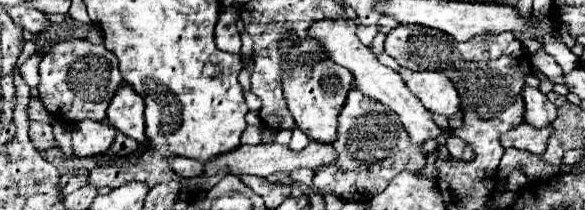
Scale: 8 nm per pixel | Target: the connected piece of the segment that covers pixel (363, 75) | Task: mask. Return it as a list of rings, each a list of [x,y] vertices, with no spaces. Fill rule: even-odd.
[[[339,19],[339,21],[315,21],[315,25],[311,27],[311,37],[319,39],[319,43],[327,49],[327,53],[331,55],[331,59],[343,67],[347,67],[353,77],[355,77],[355,87],[359,87],[363,93],[367,93],[367,97],[373,97],[375,101],[381,101],[383,105],[387,105],[389,109],[393,109],[405,131],[411,137],[411,143],[421,145],[427,139],[437,139],[443,131],[441,127],[431,119],[431,113],[423,107],[423,103],[407,89],[407,85],[403,83],[401,75],[397,71],[393,71],[391,67],[385,67],[377,61],[377,57],[371,53],[371,49],[367,49],[359,37],[357,37],[357,25],[351,19]]]

